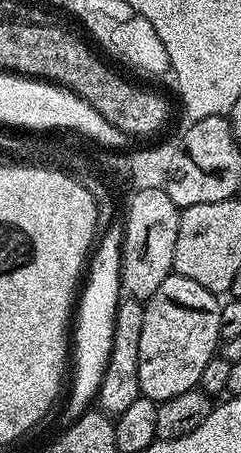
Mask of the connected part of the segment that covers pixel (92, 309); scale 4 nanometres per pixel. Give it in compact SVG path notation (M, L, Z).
M115 219L109 227L99 236L97 240L95 249L91 252L88 266L86 269L87 277L85 278L79 299L78 306L76 309L76 316L74 319L74 330L76 329L76 333L72 335L72 375L74 371L74 381L72 383L72 393L70 395L70 399L68 401L68 409L66 411L67 420L73 421L79 418L83 414L83 412L89 410L90 404L97 398L98 387L100 385L100 381L103 379L103 371L107 367L108 357L111 355L111 347L112 341L114 340L114 331L115 331L115 315L116 309L118 308L118 304L122 299L122 290L121 290L121 269L122 269L122 237L125 235L125 226L121 220Z

